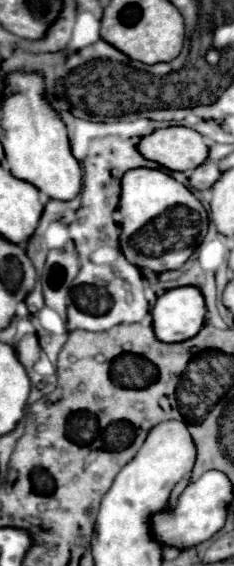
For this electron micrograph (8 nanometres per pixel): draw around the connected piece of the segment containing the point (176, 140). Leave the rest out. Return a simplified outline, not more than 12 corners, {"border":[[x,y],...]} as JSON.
{"border":[[185,126],[155,130],[139,152],[177,172],[209,158],[203,136]]}

